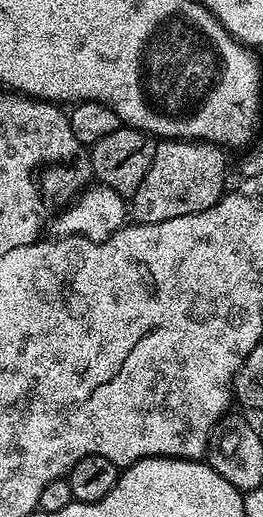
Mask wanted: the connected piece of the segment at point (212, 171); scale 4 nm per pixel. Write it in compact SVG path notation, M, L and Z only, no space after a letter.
M187 139L158 142L155 157L151 157L151 169L147 169L147 177L143 177L139 189L135 189L131 197L132 218L139 223L158 223L211 209L227 190L225 174L229 163L224 154L226 152L216 143Z

